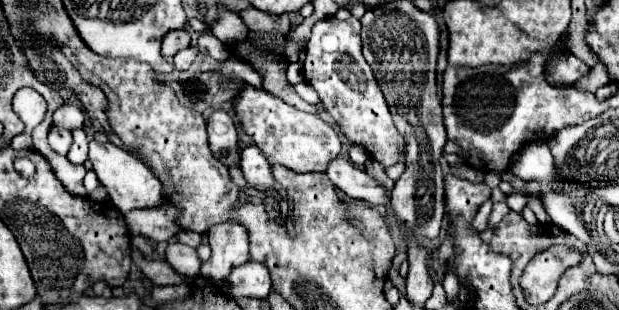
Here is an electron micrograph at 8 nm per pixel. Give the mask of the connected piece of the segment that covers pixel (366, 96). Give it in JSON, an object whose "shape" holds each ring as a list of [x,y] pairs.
{"shape":[[[326,18],[312,26],[312,36],[308,40],[304,58],[304,80],[318,92],[320,104],[336,120],[348,140],[364,146],[366,152],[384,168],[404,160],[404,138],[396,130],[374,72],[362,56],[360,20],[348,18],[340,22],[336,18]]]}

